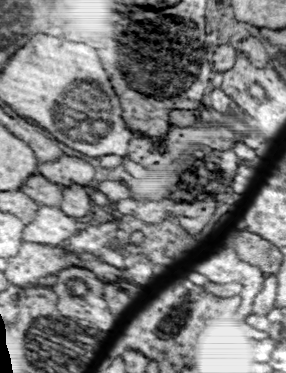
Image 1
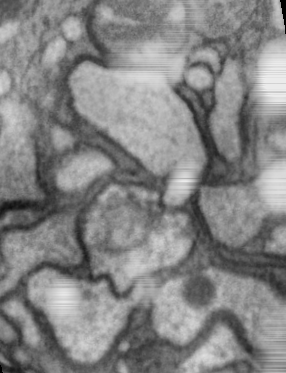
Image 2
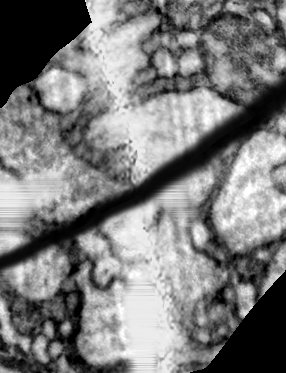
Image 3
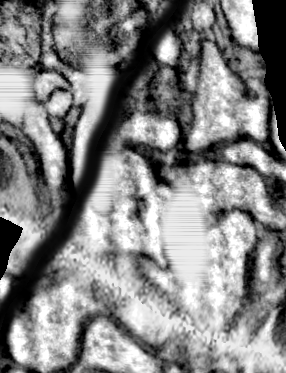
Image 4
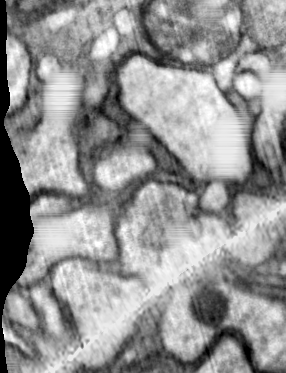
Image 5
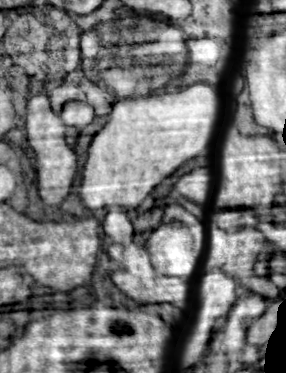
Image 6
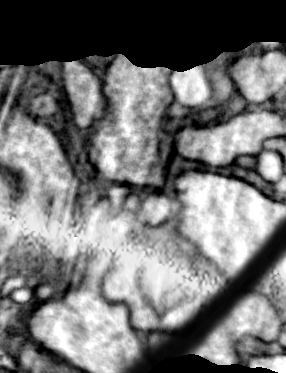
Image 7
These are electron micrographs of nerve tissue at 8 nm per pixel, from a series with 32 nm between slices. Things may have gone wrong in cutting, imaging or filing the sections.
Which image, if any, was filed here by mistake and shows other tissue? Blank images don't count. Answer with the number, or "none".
1

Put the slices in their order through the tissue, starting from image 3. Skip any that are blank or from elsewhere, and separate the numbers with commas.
3, 7, 6, 2, 5, 4

